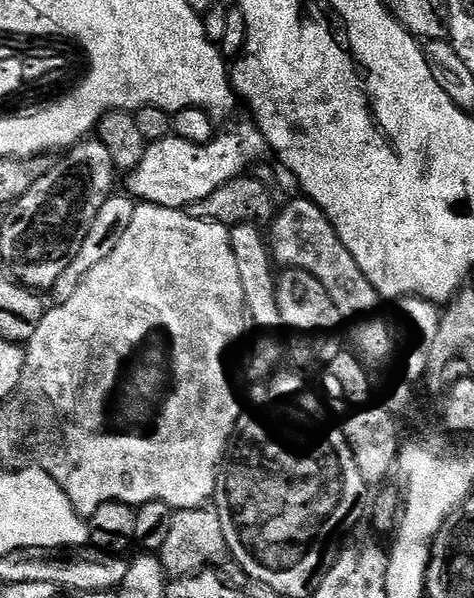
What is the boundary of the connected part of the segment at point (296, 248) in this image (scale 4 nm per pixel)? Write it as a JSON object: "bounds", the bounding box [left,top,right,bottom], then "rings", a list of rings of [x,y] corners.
{"bounds":[268,196,380,319],"rings":[[[298,196],[295,202],[277,211],[274,221],[268,226],[268,245],[273,261],[279,267],[307,270],[309,274],[316,275],[324,284],[328,296],[332,296],[332,304],[336,304],[343,319],[370,314],[380,305],[376,288],[368,284],[368,276],[360,272],[356,260],[352,260],[352,252],[344,248],[340,236],[336,236],[336,228],[311,198]]]}

